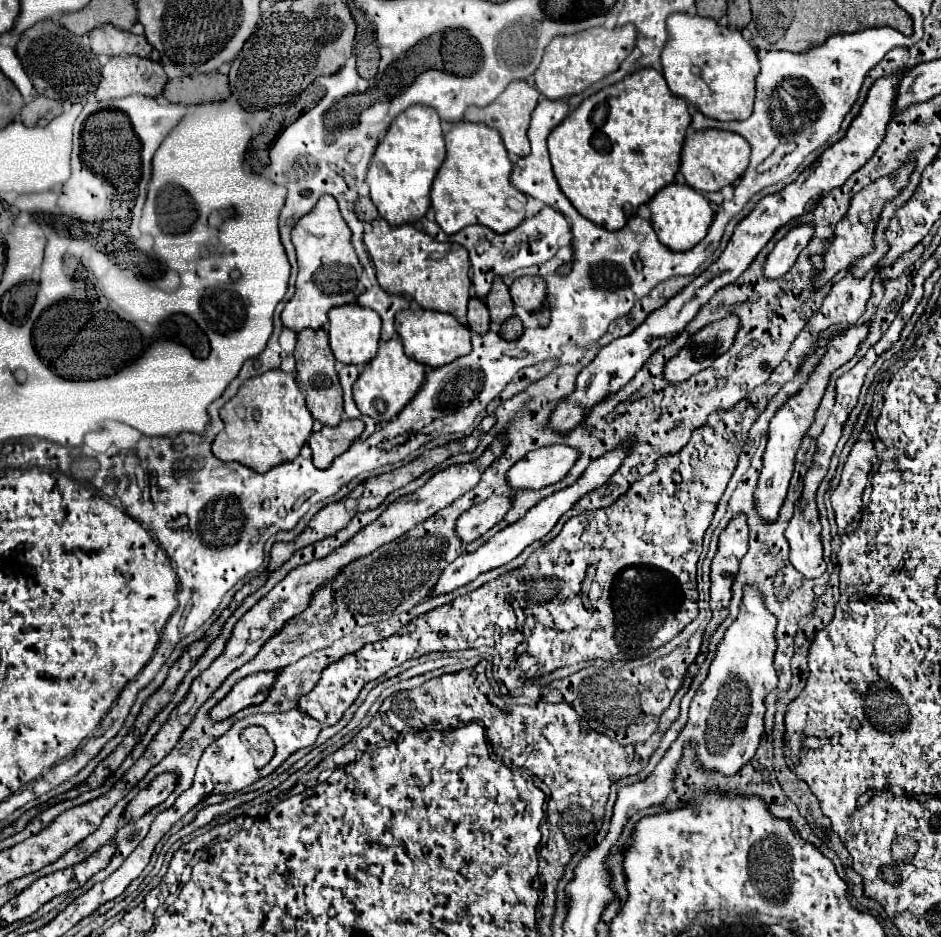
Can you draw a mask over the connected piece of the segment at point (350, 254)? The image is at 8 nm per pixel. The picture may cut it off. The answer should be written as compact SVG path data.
M324 195L316 207L304 215L292 229L292 243L298 257L298 279L296 293L286 303L282 311L284 327L300 333L302 329L320 329L328 323L328 311L332 307L348 305L364 293L364 269L350 243L350 229L346 227L342 215L338 215L338 205L332 195Z

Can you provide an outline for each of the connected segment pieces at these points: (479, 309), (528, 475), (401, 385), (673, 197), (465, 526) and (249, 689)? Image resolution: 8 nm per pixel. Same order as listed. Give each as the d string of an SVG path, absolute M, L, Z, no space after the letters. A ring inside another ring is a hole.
M470 299L468 303L468 315L466 315L466 325L470 331L478 333L478 335L484 335L490 327L490 315L488 315L488 309L484 307L482 301L478 299Z
M550 445L530 451L508 473L512 489L542 489L558 483L576 463L580 451L568 445Z
M394 337L386 343L380 343L376 357L368 365L364 365L364 371L354 383L354 401L362 415L368 415L376 421L390 421L416 395L422 383L424 383L424 365L406 357L400 339Z
M670 183L664 189L660 189L652 197L648 207L652 211L652 227L658 235L658 239L672 251L688 251L694 245L698 245L706 237L708 227L714 217L710 203L704 199L704 195L700 191L696 191L688 185L678 185L678 183Z
M492 495L486 501L474 505L470 511L462 515L462 519L458 519L456 527L458 537L464 543L478 539L486 531L490 531L510 511L510 507L512 507L510 495Z
M260 671L260 673L254 673L254 675L248 675L244 677L242 681L238 681L234 685L234 689L212 709L210 717L212 719L226 719L234 713L238 713L240 709L244 707L250 707L250 705L260 705L270 689L272 689L272 683L276 681L280 671Z

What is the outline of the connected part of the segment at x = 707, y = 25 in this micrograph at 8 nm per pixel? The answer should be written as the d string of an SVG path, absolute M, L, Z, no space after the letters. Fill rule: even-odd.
M674 13L668 23L668 43L662 49L664 79L676 97L692 103L700 113L718 121L744 121L752 115L758 57L740 31L722 27L712 19Z

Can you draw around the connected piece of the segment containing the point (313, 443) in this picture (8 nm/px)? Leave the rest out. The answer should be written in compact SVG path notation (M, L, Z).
M360 419L340 421L336 427L322 427L312 433L308 445L312 449L312 461L318 469L328 469L334 457L344 453L364 431L364 423Z

